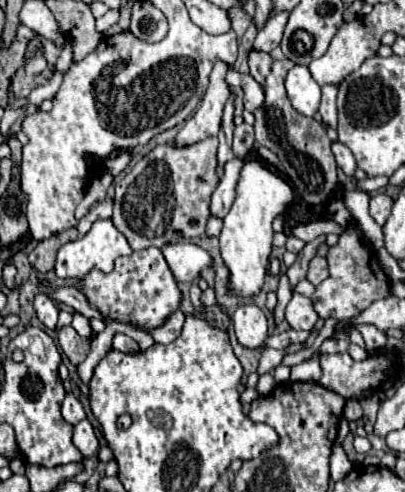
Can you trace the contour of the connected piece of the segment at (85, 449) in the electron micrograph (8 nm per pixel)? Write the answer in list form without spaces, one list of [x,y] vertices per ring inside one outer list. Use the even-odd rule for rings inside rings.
[[[88,419],[74,425],[74,445],[82,451],[84,457],[90,457],[92,453],[98,451],[98,437]]]

